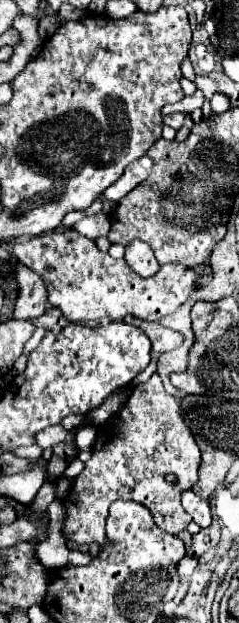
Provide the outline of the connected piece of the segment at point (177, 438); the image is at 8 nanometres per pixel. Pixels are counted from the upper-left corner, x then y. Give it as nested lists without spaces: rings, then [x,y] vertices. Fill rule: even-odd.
[[[153,373],[149,381],[133,389],[119,413],[99,427],[97,441],[91,447],[91,459],[73,479],[71,491],[63,499],[63,539],[77,545],[97,543],[103,547],[107,541],[105,519],[109,505],[117,499],[139,501],[151,511],[157,527],[173,535],[181,533],[193,521],[193,517],[181,507],[181,493],[197,483],[199,465],[201,451],[181,415],[181,407],[175,397],[165,391],[161,377]],[[169,471],[177,475],[177,485],[169,487],[165,483],[163,475]]]

